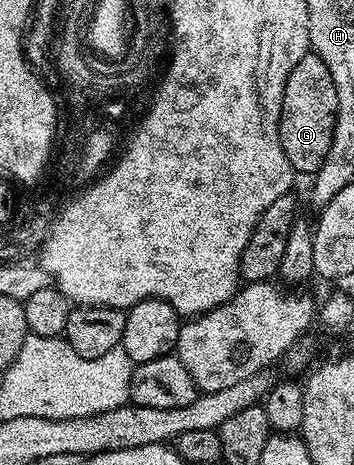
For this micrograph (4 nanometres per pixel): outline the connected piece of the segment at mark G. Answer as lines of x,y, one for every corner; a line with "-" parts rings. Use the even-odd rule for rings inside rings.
314,53
301,57
293,73
289,73
289,81
285,81
283,112
279,122
281,149
285,149
285,157
289,157
289,165
296,173
314,173
321,169
325,153
329,153
329,145
333,145
336,113
337,89
333,85
333,77
329,77
325,61

